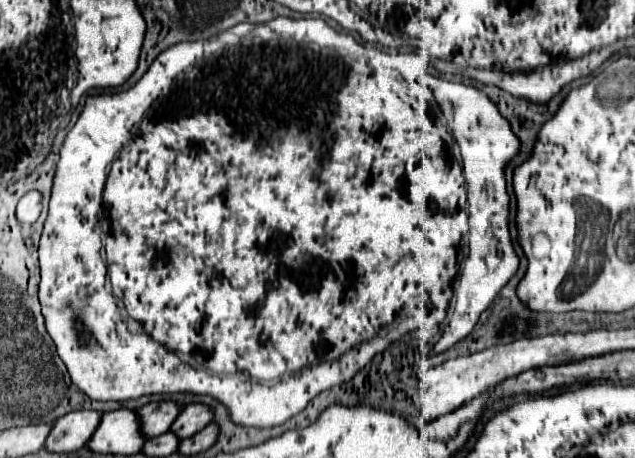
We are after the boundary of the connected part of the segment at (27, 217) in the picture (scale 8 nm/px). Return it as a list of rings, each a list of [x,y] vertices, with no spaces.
[[[29,191],[17,205],[19,223],[35,223],[41,213],[41,195],[37,191]]]

